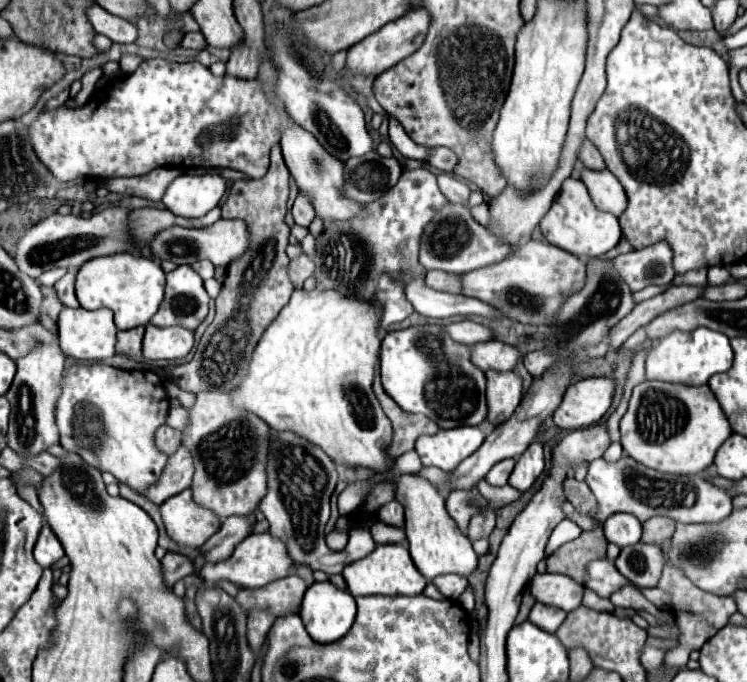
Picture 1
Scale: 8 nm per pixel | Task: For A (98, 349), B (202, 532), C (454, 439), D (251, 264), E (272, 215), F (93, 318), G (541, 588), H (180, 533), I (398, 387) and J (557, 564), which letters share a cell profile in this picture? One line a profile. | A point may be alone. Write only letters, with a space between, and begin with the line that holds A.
A F
B H
C
D E
G
I
J

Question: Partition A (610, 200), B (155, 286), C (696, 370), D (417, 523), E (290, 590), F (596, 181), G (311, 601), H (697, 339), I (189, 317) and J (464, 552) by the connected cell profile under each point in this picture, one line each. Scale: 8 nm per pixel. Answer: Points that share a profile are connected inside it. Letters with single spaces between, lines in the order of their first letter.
A F
B
C H
D J
E
G
I

